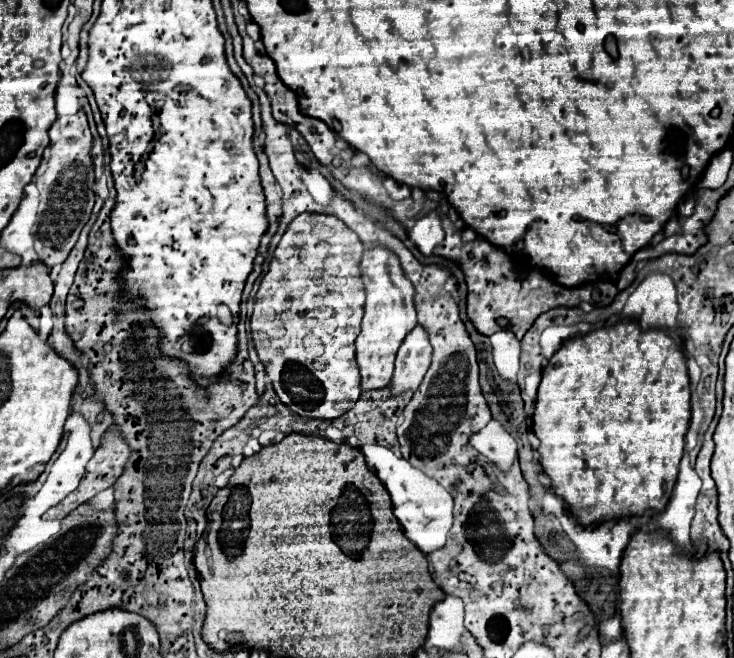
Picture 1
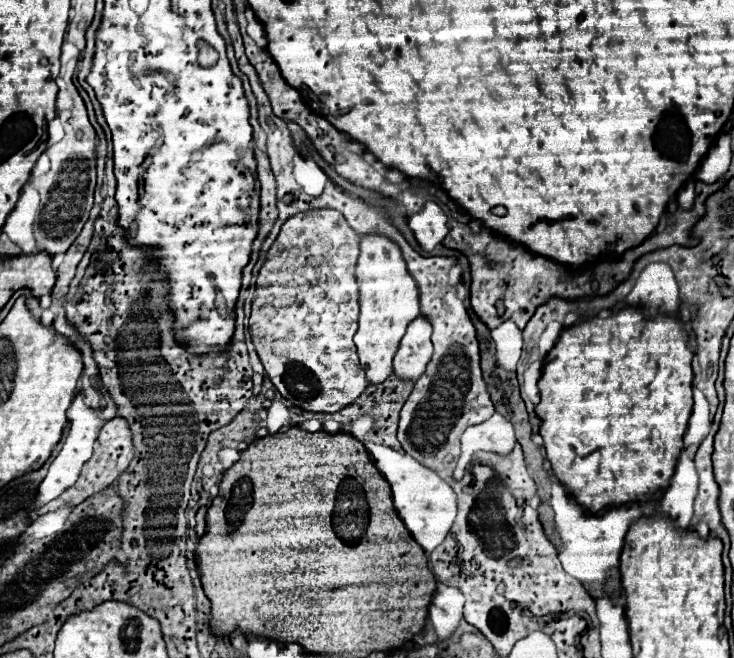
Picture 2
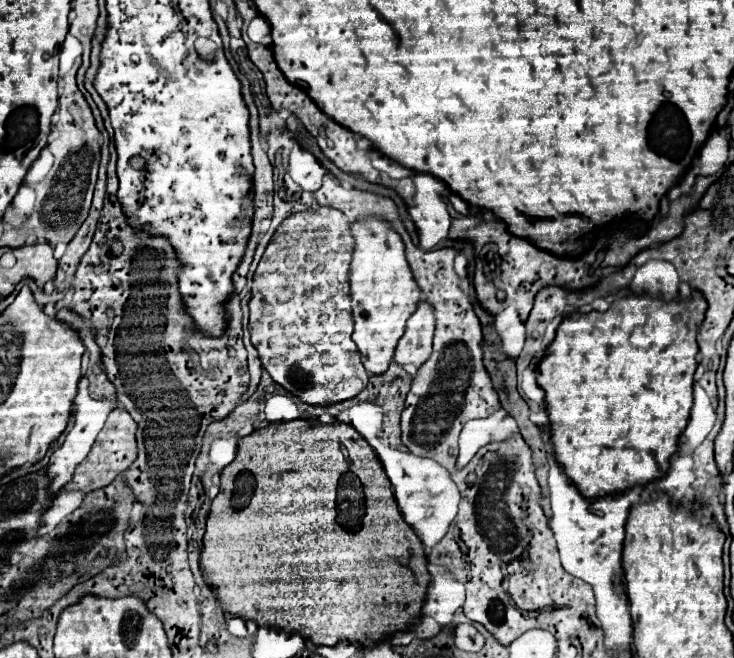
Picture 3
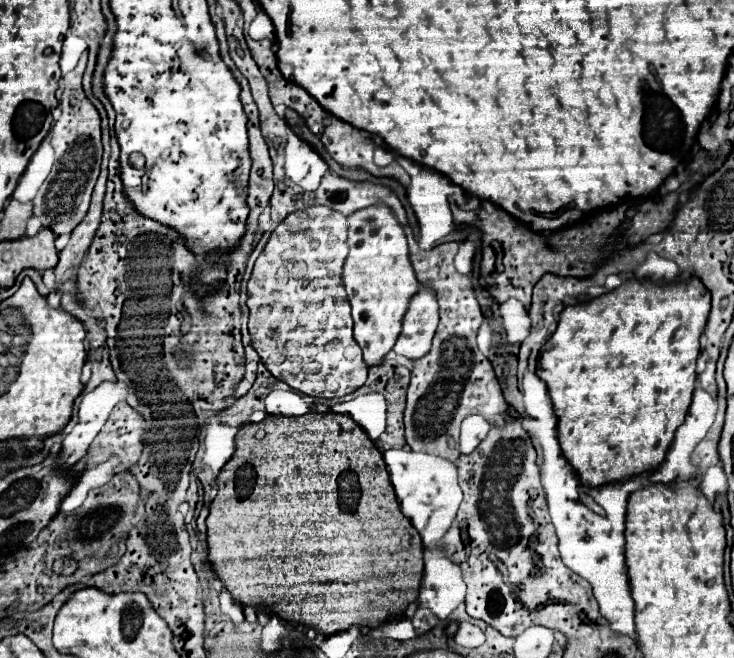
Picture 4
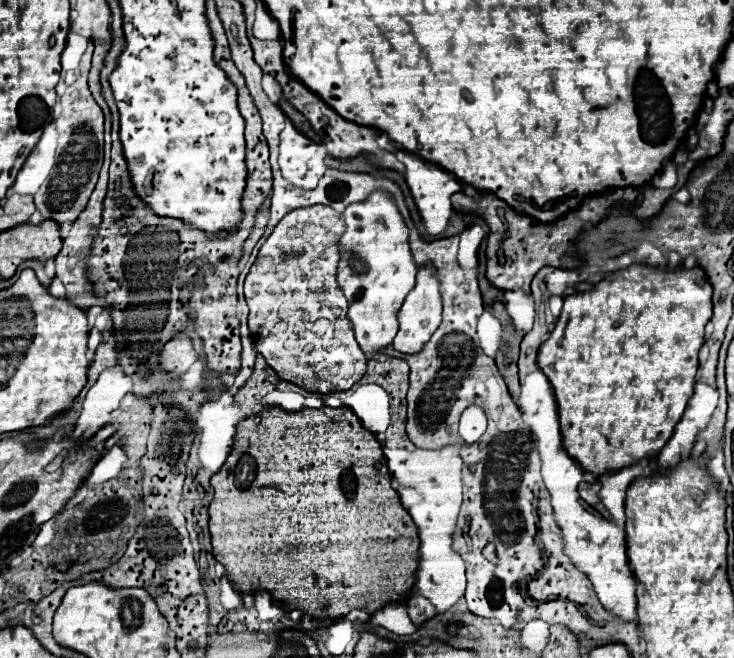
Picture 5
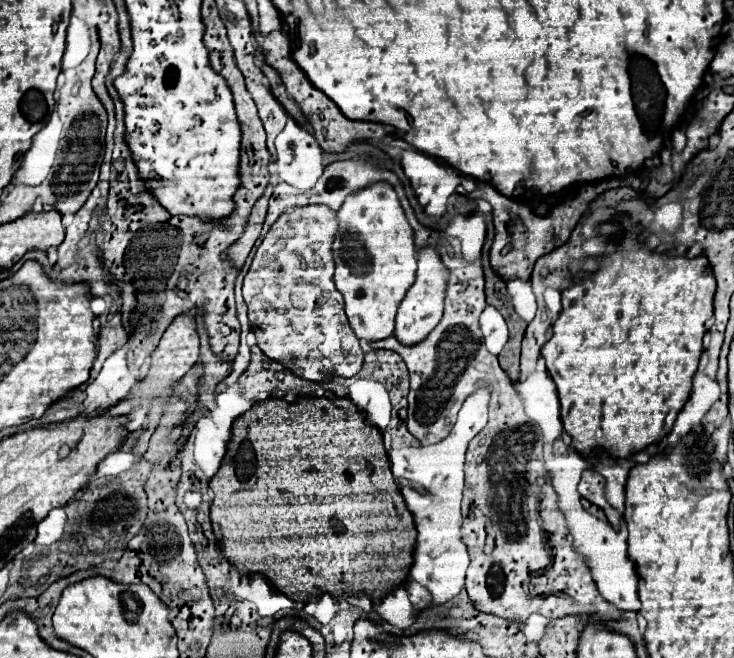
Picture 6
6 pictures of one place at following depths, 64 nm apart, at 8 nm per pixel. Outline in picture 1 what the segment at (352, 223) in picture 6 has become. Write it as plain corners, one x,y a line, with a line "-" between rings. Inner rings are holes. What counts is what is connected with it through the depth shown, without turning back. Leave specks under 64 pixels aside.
386,248
366,250
360,268
366,286
366,308
364,308
362,332
356,338
356,362
360,368
360,386
362,392
366,392
366,390
382,390
390,384
396,352
418,322
412,304
414,288
410,280
404,276
404,272
400,272
400,262
396,260
394,254
386,252

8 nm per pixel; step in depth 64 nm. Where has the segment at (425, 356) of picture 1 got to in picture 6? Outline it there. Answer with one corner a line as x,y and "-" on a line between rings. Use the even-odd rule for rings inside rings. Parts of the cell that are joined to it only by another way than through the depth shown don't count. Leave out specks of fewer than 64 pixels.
422,248
418,252
418,272
414,286
406,292
404,300
400,302
398,314
396,314
396,332
394,338
404,346
414,346
422,342
440,322
442,308
444,308
444,292
446,292
446,276
448,270
444,264
440,264
440,256
434,248

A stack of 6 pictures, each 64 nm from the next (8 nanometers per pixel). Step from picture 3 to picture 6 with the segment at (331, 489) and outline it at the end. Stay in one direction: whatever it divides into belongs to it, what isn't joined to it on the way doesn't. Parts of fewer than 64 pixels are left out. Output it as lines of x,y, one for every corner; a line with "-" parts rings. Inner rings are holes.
272,398
272,400
264,400
256,404
256,408
250,408
244,416
240,416
240,420
236,420
232,428
228,454
220,470
210,480
210,488
216,494
210,506
212,530
214,530
214,536
218,540
218,546
224,558
240,572
240,576
262,574
278,592
286,594
294,602
308,602
310,598
316,598
322,594
330,594
334,600
342,600
348,596
356,596
360,592
364,592
372,602
380,602
388,592
406,584
408,580
410,566
414,560
412,554
416,546
414,520
392,478
386,450
382,444
382,434
378,432
378,428
366,424
364,414
358,412
358,408
354,408
354,404
348,398
336,398
334,402
330,402
328,398
300,398
296,404
288,404
288,402

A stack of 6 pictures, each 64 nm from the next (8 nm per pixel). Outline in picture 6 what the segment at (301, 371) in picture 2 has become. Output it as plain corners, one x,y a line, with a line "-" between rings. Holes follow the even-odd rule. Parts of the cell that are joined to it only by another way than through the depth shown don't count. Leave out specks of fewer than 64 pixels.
300,206
292,212
284,212
262,244
256,250
252,266
244,278
244,302
248,306
250,326
256,334
258,348
274,362
280,362
284,368
292,370
296,376
324,384
332,378
352,378
360,372
364,364
364,352
356,334
352,332
346,314
342,294
334,286
334,254
332,242
338,234
336,212
328,206

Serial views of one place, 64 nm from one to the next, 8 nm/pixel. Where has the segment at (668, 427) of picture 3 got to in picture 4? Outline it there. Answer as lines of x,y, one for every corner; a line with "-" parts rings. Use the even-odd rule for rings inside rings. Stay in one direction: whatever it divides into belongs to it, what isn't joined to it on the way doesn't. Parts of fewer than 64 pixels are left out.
628,278
606,296
564,308
556,332
542,348
536,374
544,380
558,418
562,456
578,474
580,484
602,488
640,472
658,470
664,462
674,432
684,424
688,414
708,308
708,290
696,278
690,278
686,284
676,280
662,286

